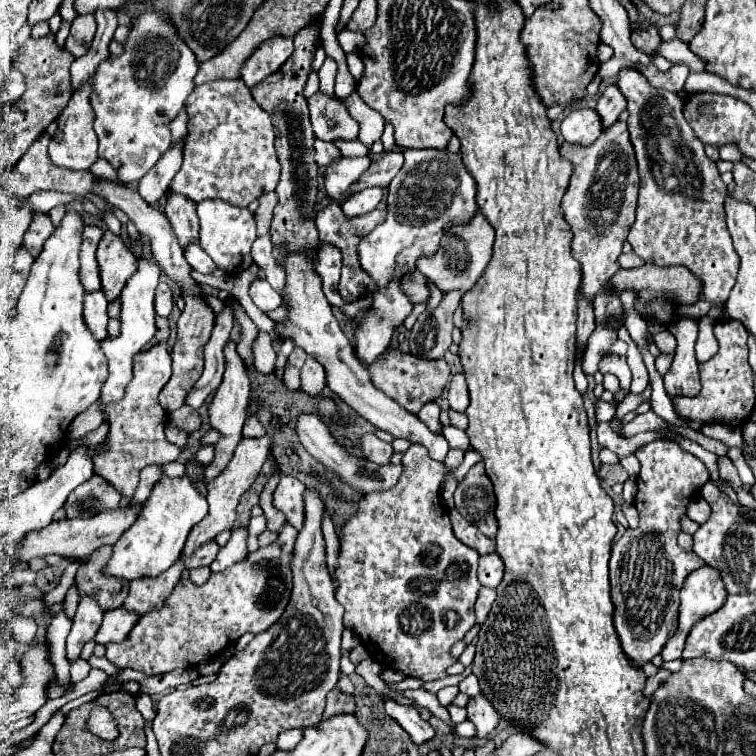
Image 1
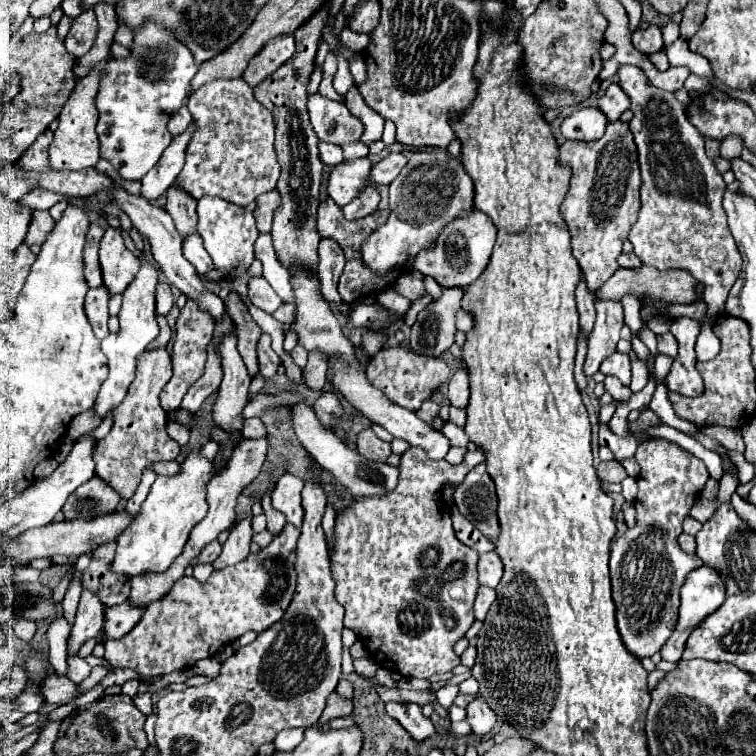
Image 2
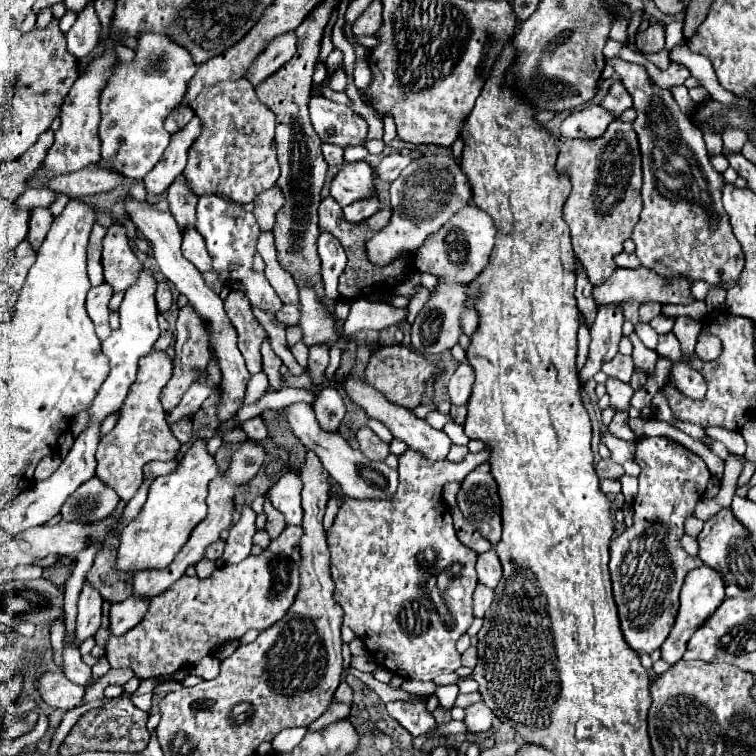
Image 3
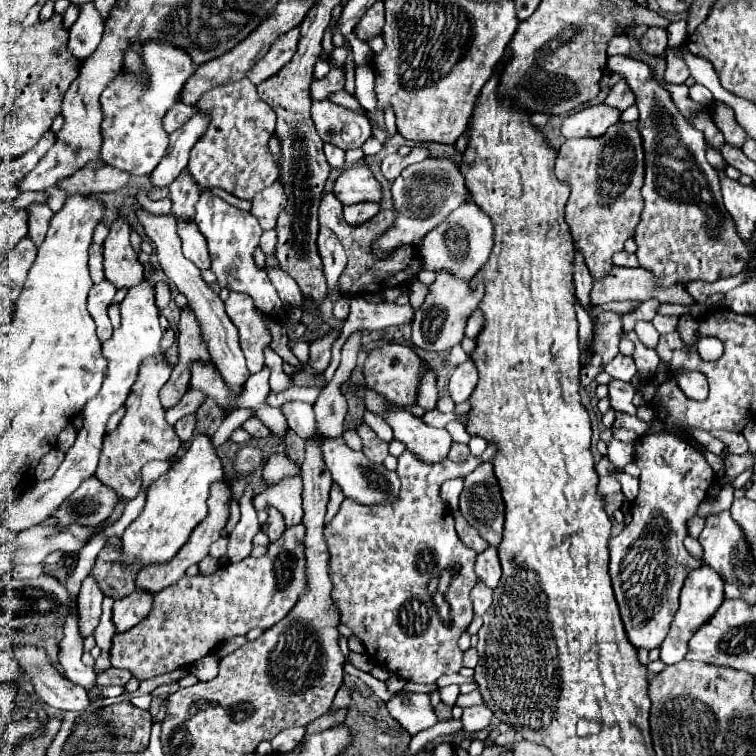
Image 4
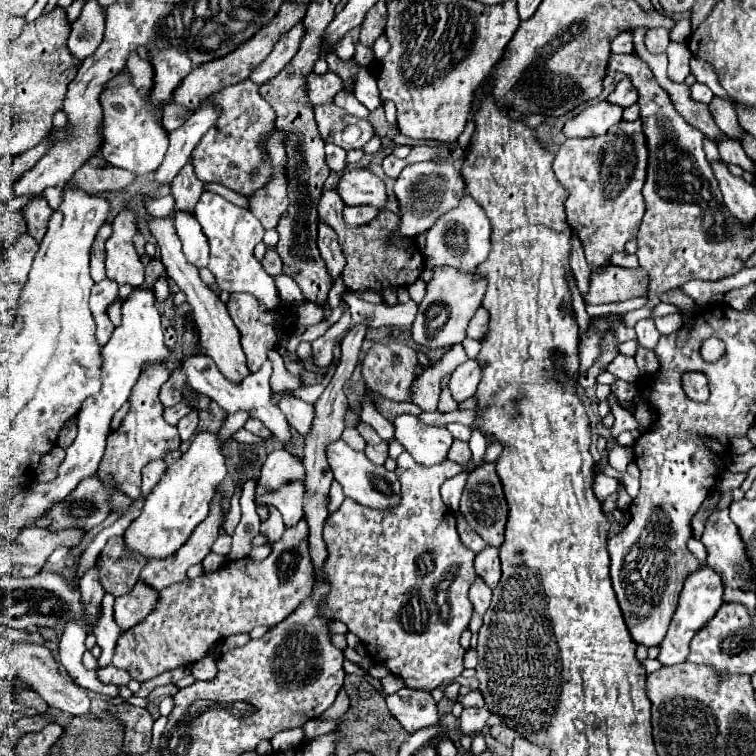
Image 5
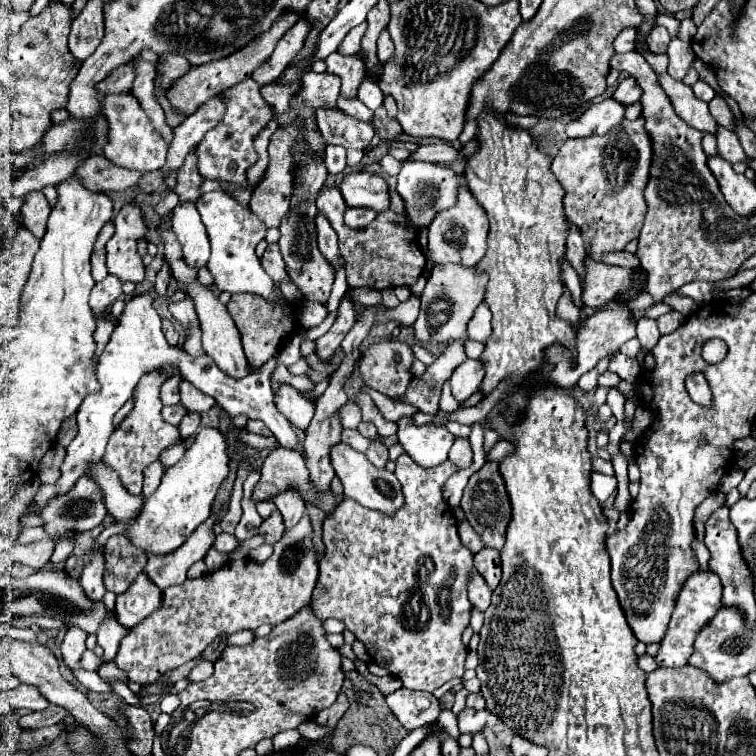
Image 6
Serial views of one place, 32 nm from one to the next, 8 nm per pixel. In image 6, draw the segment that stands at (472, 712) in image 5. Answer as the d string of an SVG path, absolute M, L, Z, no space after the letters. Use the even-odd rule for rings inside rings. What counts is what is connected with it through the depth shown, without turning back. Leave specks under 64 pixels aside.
M464 708L458 714L458 728L460 728L462 734L466 734L466 732L476 734L476 732L480 732L484 728L486 718L488 718L488 712L486 710L470 710L470 708Z

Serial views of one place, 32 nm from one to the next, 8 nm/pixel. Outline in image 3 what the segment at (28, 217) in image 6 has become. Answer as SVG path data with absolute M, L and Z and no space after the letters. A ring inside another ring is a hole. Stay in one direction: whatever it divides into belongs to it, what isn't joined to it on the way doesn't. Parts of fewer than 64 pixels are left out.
M32 208L30 210L30 230L28 230L28 240L32 242L34 250L40 248L40 244L46 238L46 232L52 224L52 212L48 208Z

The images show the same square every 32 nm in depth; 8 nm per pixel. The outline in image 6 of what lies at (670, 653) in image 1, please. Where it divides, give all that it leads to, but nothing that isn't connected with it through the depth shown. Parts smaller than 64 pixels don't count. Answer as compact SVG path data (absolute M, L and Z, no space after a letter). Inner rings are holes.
M696 572L692 574L680 594L678 594L678 600L676 600L676 608L674 608L674 614L672 614L672 620L668 624L668 630L660 642L660 650L658 650L658 656L656 656L656 662L660 668L682 668L688 664L688 658L692 656L694 652L694 640L698 636L698 632L714 618L714 614L722 608L722 602L720 602L720 580L714 572Z

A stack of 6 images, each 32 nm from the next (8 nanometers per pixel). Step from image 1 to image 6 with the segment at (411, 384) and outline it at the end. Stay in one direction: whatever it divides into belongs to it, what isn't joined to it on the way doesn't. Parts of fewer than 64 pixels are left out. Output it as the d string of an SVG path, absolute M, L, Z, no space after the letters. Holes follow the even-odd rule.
M386 340L386 342L374 342L366 348L366 354L360 356L360 374L362 380L394 398L404 392L408 386L410 376L410 364L412 364L412 350L408 344L398 340Z

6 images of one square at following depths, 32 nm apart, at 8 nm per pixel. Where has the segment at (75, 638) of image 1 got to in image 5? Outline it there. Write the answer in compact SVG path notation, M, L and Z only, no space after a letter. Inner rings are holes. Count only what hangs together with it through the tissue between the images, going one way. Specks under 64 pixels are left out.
M98 564L88 568L84 572L84 576L80 578L80 592L84 594L84 602L90 604L88 606L88 618L94 620L96 618L96 608L100 608L100 602L106 594L102 584L100 584L100 566Z

